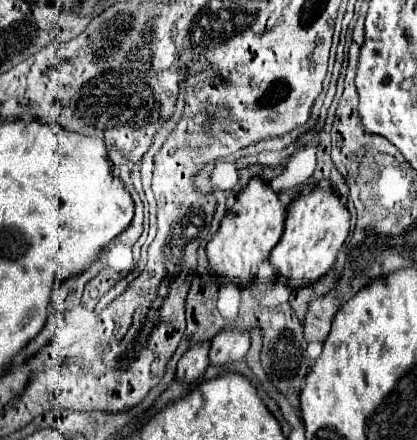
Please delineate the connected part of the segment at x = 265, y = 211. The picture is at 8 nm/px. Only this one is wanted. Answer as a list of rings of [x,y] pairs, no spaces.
[[[258,175],[250,177],[250,181],[238,193],[236,205],[220,221],[218,233],[206,245],[212,273],[236,281],[240,285],[252,281],[258,273],[258,267],[270,257],[270,251],[284,233],[284,221],[286,221],[284,209],[286,207],[280,203],[278,193],[270,187],[268,181],[264,181]]]

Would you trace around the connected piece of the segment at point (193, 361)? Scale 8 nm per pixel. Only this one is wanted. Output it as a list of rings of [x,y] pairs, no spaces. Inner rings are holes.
[[[204,341],[202,345],[192,345],[182,359],[178,361],[178,371],[176,371],[176,379],[184,381],[184,383],[194,383],[208,367],[208,353],[210,353],[210,343]]]

